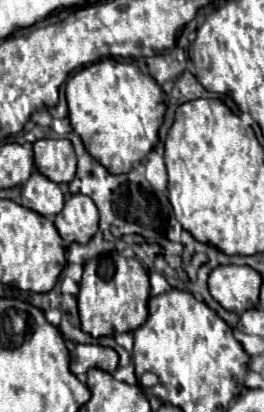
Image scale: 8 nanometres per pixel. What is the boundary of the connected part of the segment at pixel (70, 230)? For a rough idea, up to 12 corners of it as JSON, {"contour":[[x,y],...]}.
{"contour":[[72,195],[54,225],[64,243],[88,243],[98,231],[98,209]]}

